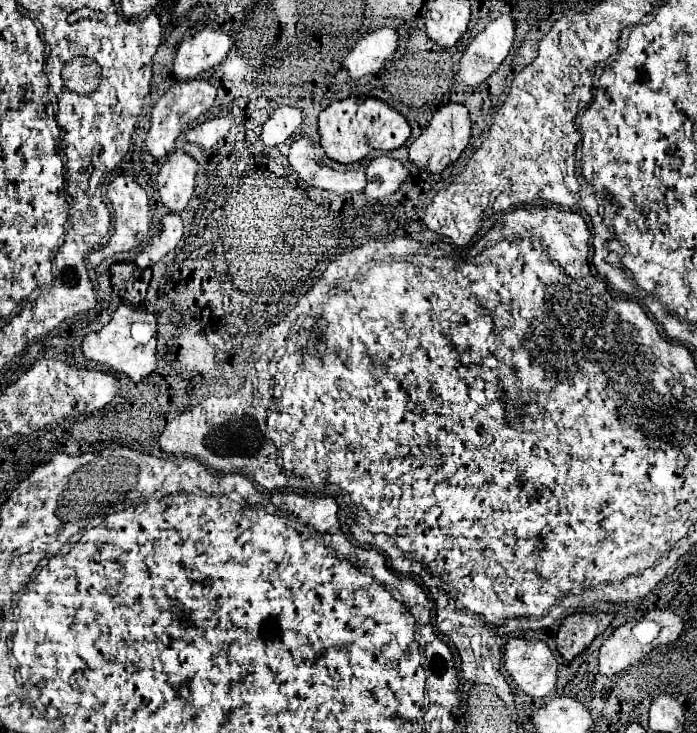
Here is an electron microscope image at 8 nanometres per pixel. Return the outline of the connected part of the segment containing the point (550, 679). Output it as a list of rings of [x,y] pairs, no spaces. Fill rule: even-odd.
[[[512,638],[506,644],[504,666],[520,690],[532,698],[544,698],[556,686],[558,662],[542,640]]]

